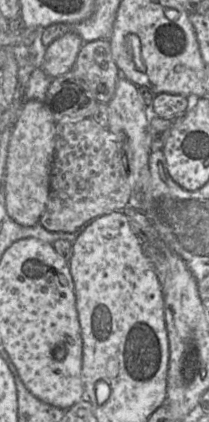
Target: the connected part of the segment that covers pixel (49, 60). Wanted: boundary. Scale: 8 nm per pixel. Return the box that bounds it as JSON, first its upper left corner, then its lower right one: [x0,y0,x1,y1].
[41,32,84,78]

